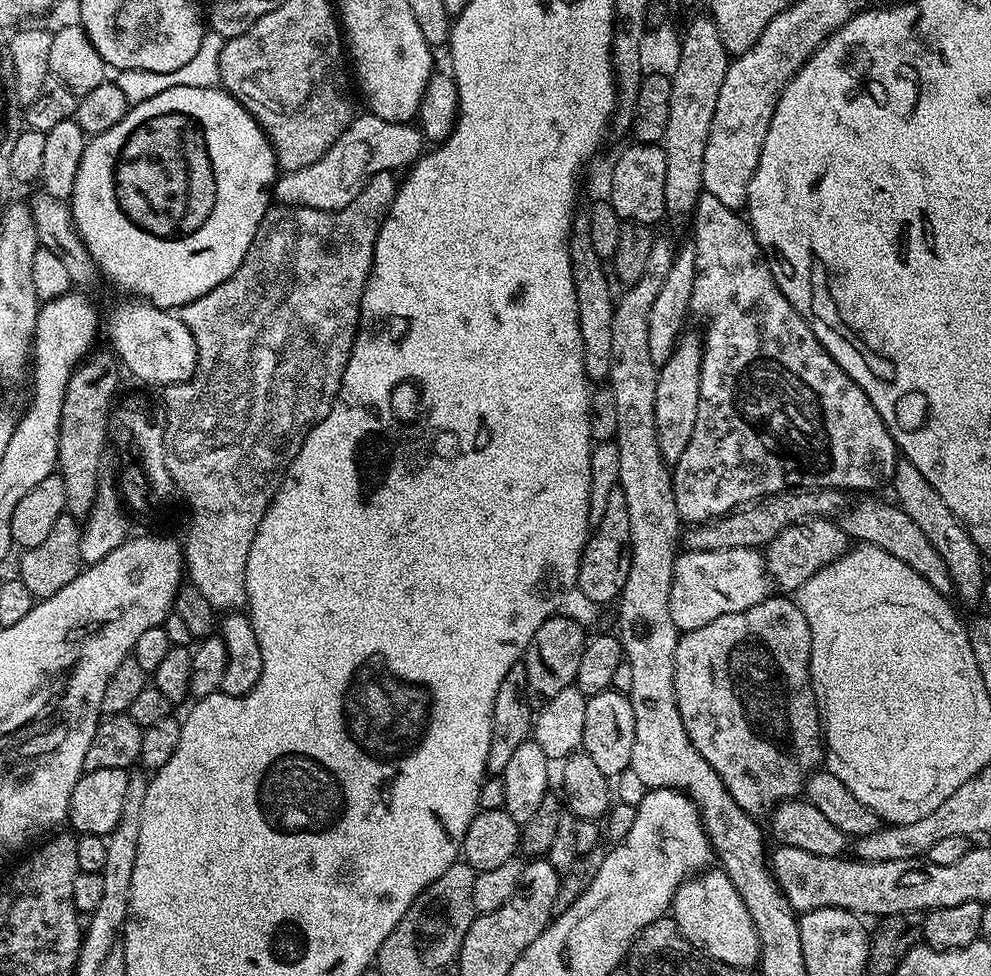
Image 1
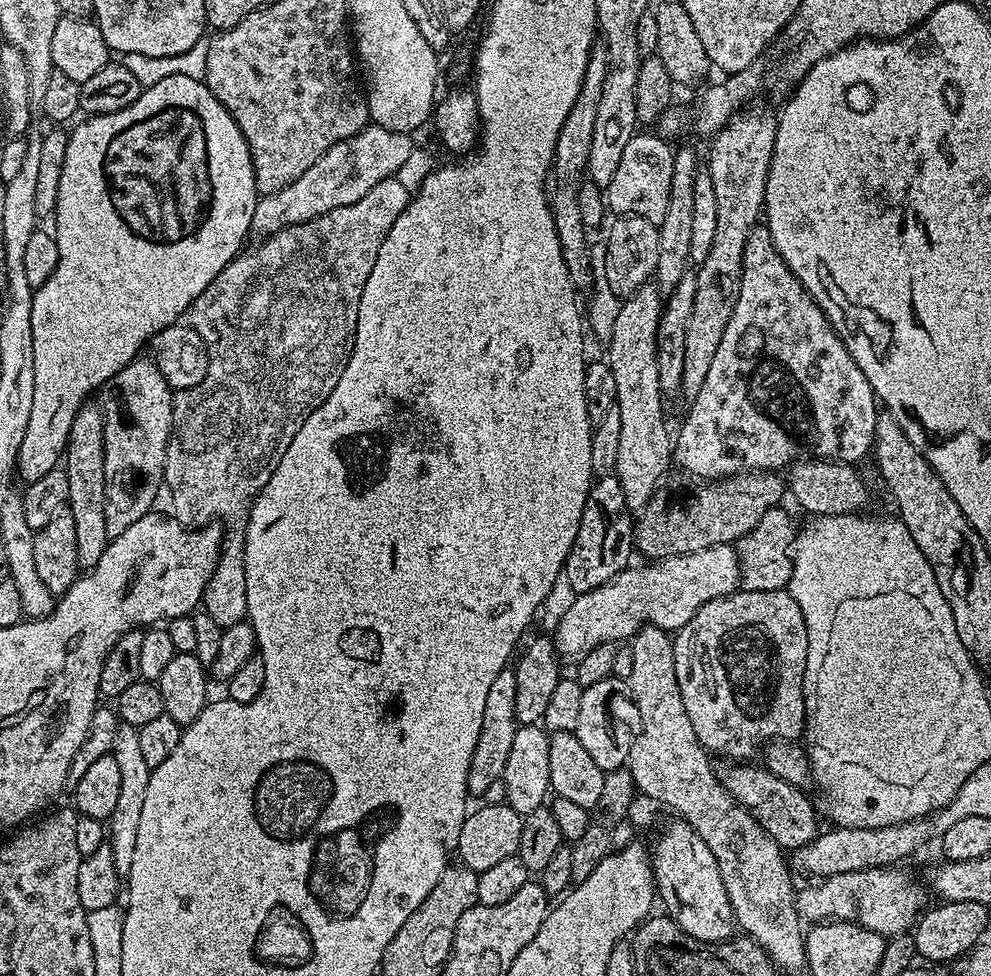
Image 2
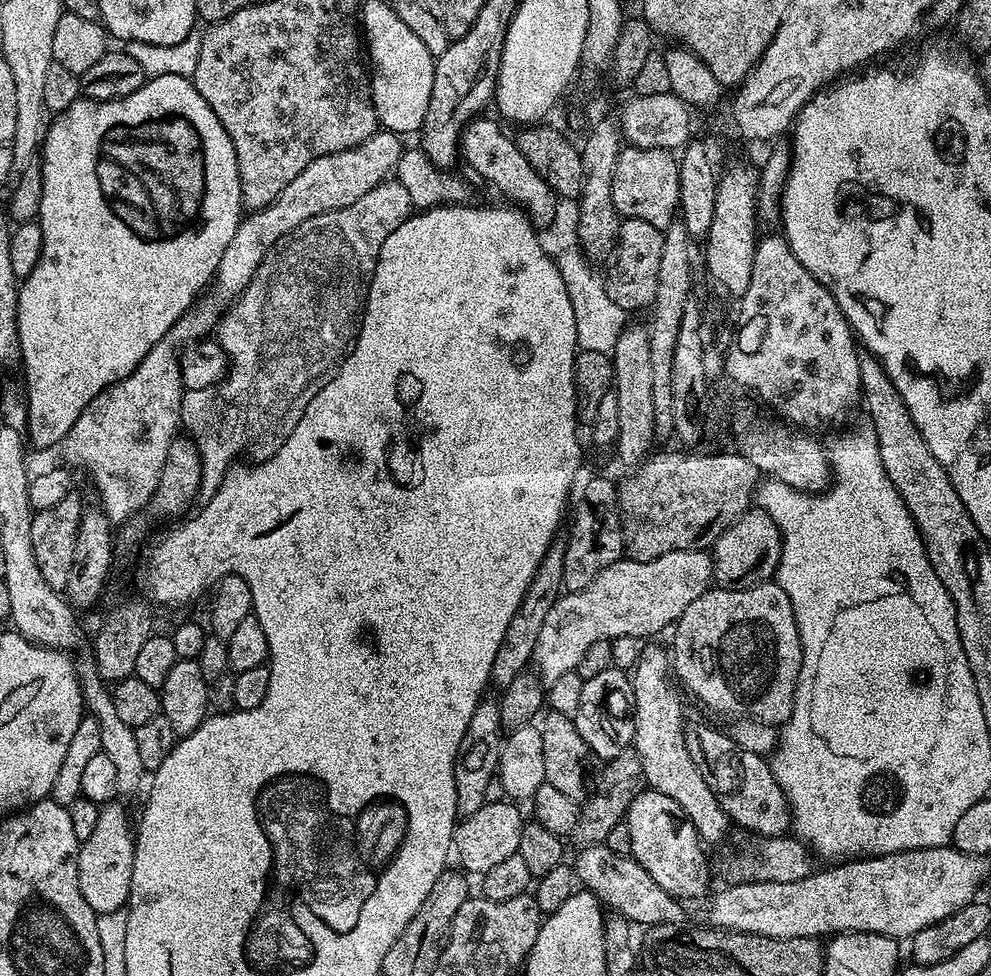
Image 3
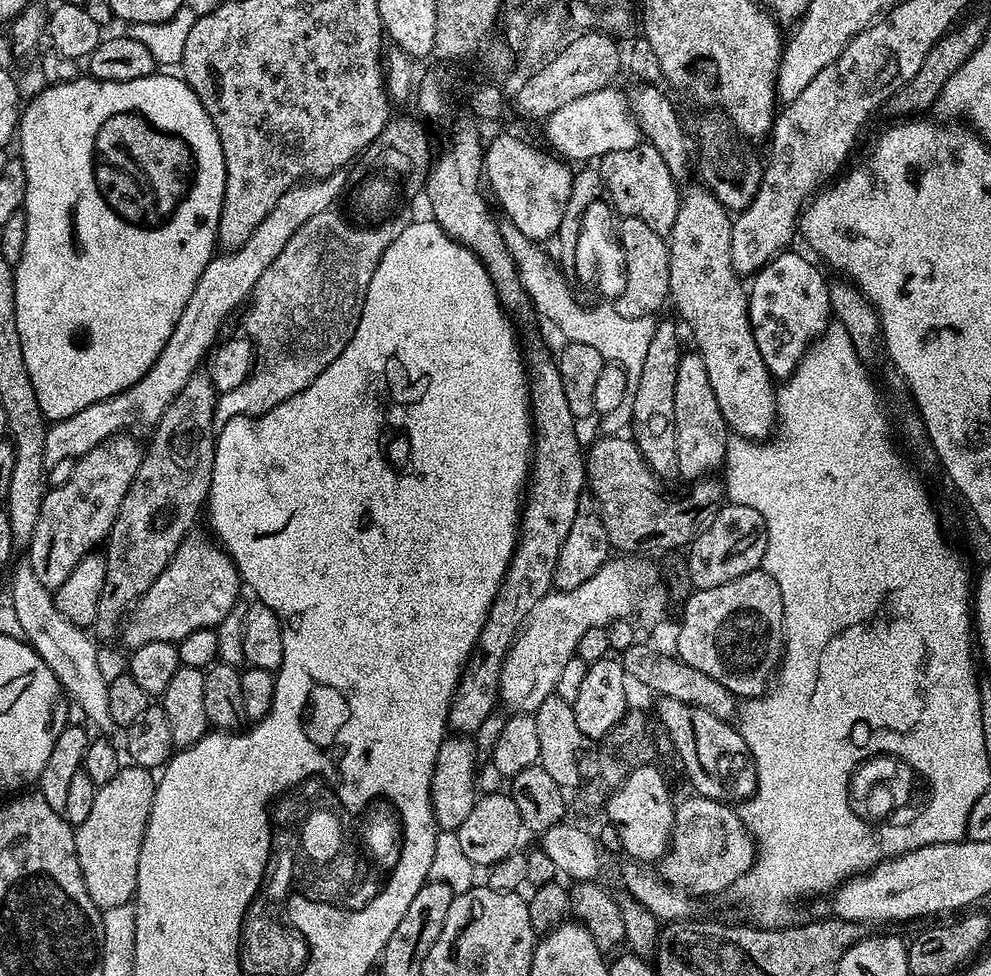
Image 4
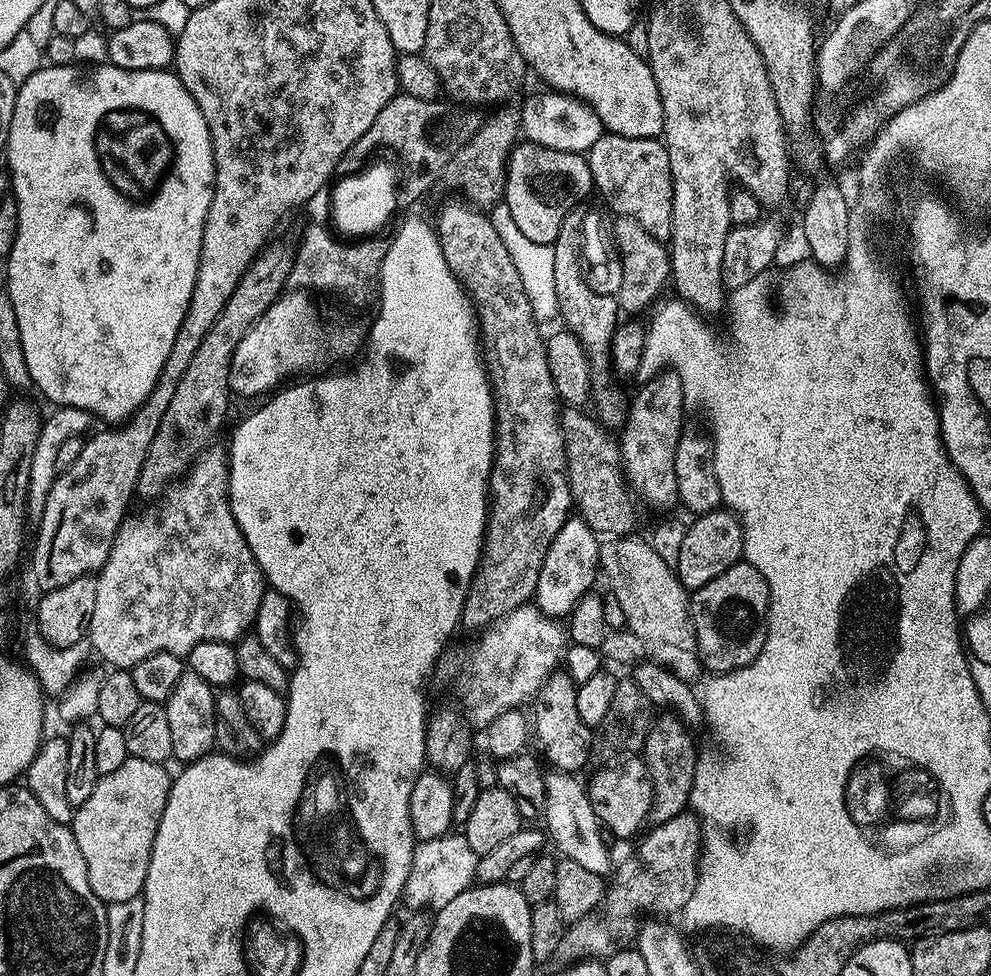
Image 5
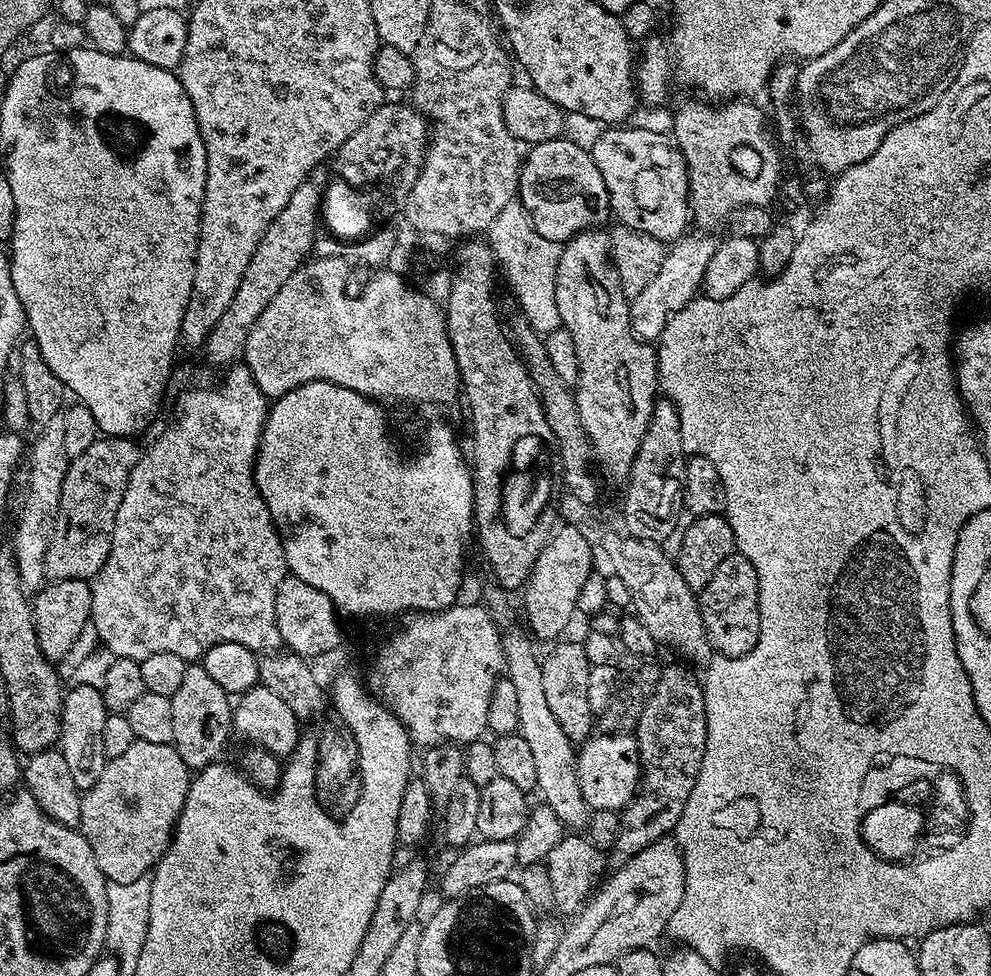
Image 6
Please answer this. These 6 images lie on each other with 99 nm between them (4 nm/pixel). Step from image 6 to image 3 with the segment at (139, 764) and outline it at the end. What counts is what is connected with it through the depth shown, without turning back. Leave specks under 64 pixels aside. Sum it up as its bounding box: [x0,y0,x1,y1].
[78,802,136,912]

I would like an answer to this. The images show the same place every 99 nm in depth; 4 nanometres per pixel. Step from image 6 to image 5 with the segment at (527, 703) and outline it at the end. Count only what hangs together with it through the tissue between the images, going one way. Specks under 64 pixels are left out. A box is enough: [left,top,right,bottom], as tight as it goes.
[542,770,612,875]

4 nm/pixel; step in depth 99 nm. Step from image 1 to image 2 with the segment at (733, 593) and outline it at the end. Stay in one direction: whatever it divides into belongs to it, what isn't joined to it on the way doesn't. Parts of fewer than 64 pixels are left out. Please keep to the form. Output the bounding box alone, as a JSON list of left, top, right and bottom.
[554,544,740,666]

